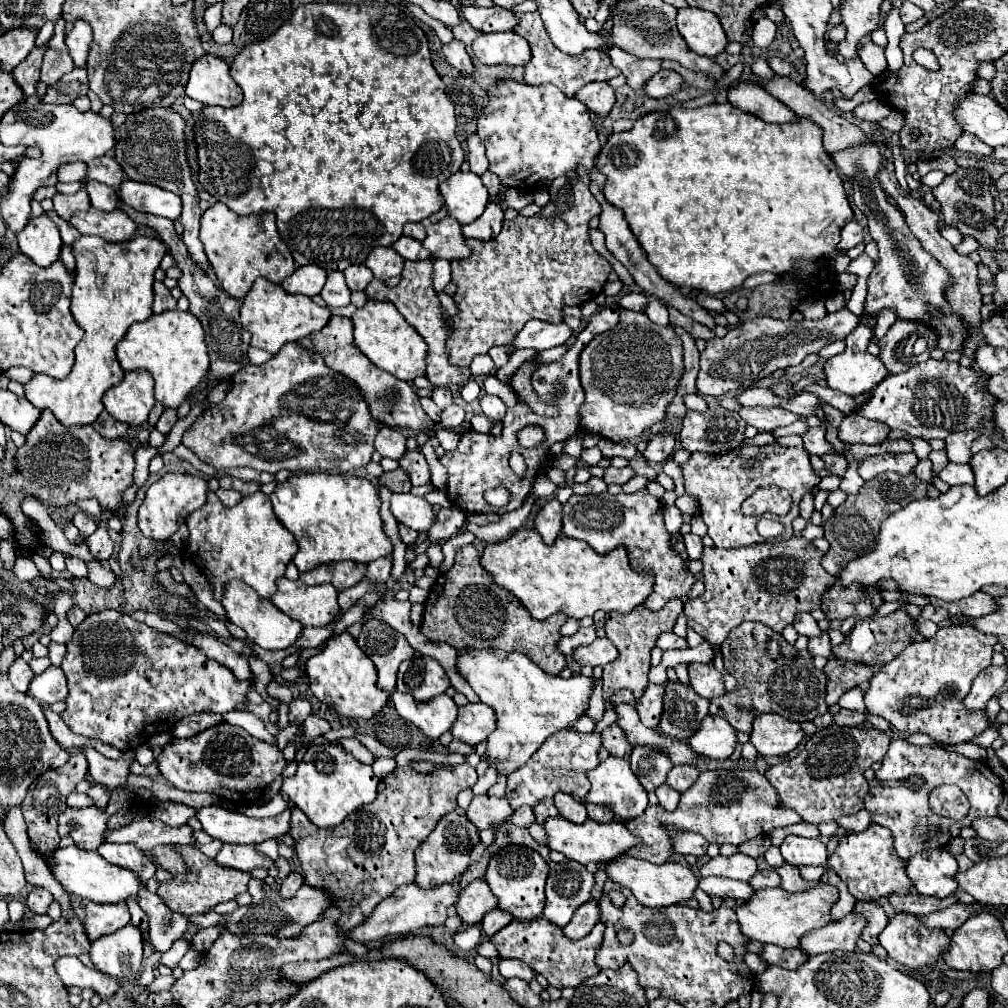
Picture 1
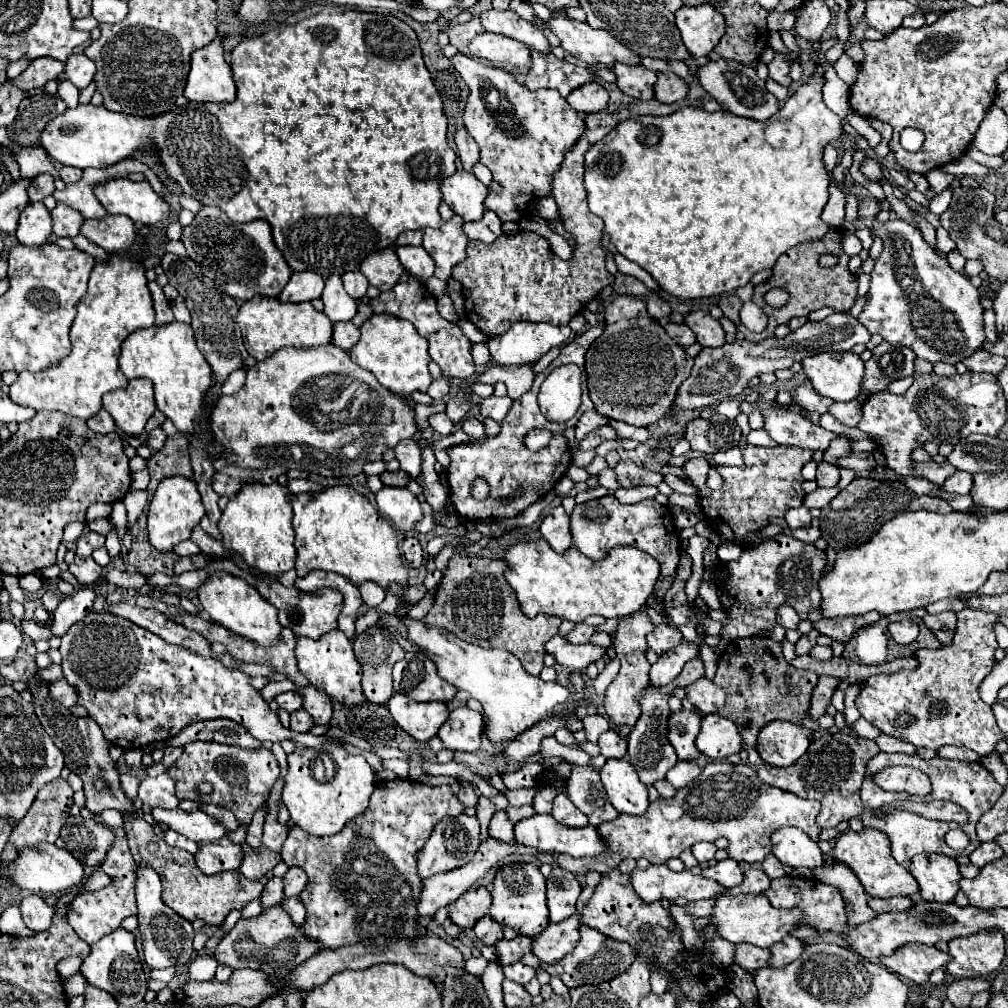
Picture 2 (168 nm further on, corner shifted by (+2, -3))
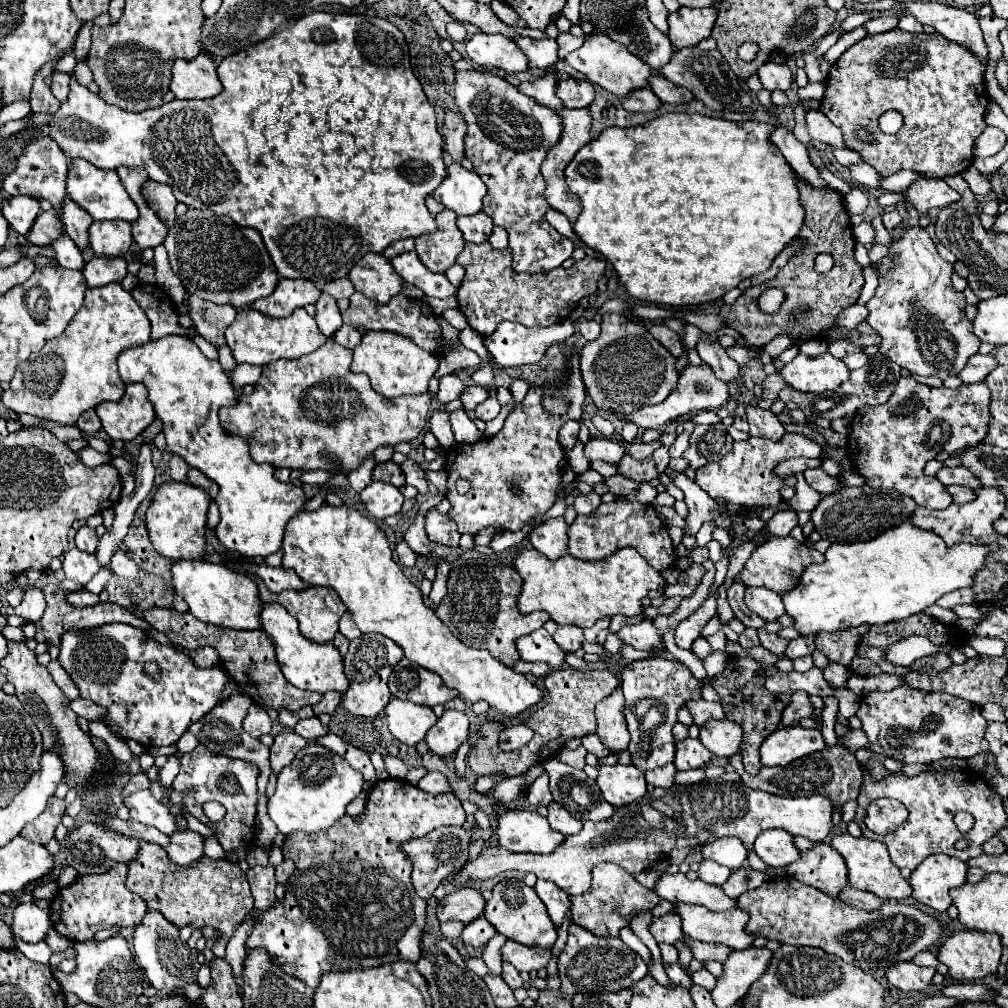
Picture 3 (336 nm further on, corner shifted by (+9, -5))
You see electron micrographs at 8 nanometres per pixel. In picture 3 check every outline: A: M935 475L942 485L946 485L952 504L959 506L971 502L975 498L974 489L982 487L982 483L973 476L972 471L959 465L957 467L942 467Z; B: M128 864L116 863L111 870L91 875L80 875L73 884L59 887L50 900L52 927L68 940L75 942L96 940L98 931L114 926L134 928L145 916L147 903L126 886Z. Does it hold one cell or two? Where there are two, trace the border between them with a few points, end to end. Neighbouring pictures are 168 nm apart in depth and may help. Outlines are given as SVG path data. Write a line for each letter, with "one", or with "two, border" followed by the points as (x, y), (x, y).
A: two, border (946, 486), (949, 484), (961, 484), (973, 490)
B: one

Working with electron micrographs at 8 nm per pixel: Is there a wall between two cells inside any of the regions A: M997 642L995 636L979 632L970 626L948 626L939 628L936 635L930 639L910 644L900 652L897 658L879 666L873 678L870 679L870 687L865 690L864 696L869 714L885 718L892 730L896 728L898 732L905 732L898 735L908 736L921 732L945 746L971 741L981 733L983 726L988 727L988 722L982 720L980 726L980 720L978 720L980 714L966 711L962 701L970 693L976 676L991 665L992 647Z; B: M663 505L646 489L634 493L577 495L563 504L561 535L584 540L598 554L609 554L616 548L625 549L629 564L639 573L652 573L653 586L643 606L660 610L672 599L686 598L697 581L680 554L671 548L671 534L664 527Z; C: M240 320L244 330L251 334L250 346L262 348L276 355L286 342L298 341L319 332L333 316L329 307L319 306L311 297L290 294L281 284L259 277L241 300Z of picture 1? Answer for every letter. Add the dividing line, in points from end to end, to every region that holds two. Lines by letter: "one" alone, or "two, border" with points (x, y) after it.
A: one
B: one
C: one

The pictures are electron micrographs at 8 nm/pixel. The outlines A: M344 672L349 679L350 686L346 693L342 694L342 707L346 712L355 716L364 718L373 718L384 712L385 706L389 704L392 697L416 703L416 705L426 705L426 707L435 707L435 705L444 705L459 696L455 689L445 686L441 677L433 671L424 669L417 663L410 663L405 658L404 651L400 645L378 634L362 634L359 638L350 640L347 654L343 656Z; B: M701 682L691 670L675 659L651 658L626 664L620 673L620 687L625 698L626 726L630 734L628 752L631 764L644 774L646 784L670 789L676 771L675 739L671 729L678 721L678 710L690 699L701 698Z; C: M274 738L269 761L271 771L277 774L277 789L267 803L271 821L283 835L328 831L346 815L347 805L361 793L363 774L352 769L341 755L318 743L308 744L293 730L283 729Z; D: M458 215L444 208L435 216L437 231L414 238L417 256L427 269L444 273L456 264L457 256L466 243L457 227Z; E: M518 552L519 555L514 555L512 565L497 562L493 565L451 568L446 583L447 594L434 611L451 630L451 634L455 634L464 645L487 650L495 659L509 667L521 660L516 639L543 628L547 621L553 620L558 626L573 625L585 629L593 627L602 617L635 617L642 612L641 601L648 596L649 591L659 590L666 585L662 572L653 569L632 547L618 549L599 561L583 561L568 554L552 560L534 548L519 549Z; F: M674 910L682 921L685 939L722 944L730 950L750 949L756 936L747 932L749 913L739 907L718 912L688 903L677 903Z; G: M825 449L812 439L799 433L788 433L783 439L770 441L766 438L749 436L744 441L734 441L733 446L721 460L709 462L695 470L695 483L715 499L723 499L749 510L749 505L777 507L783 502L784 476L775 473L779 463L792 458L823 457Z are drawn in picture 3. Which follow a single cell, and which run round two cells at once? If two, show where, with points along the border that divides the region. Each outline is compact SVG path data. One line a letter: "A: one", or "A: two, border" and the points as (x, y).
A: two, border (404, 656), (390, 670), (387, 677), (387, 685), (392, 696)
B: two, border (673, 762), (671, 761), (643, 773)
C: two, border (308, 744), (292, 758), (278, 774)
D: one
E: two, border (513, 565), (521, 580), (516, 598), (518, 610), (524, 614), (544, 611), (550, 619)
F: one
G: one

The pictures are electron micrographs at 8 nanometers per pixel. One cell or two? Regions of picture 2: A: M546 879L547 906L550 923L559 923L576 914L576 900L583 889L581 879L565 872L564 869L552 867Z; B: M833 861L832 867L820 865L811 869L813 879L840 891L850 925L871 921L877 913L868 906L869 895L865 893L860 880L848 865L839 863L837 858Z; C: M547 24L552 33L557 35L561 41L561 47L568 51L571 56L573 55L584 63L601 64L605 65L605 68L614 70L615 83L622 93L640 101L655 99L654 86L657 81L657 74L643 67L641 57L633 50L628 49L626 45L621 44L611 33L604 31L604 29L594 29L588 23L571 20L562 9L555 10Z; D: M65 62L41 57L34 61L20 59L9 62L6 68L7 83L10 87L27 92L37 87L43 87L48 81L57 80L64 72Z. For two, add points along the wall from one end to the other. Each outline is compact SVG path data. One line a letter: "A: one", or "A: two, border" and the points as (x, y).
A: one
B: one
C: two, border (640, 65), (635, 64), (633, 66), (617, 63), (613, 69)
D: two, border (31, 62), (18, 74), (7, 78)

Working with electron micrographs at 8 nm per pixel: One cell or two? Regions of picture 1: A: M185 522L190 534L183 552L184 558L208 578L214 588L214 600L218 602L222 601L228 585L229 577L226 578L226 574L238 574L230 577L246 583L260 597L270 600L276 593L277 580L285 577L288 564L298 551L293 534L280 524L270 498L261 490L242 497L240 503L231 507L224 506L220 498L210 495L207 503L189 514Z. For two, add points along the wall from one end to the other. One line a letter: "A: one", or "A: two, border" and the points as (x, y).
A: one

